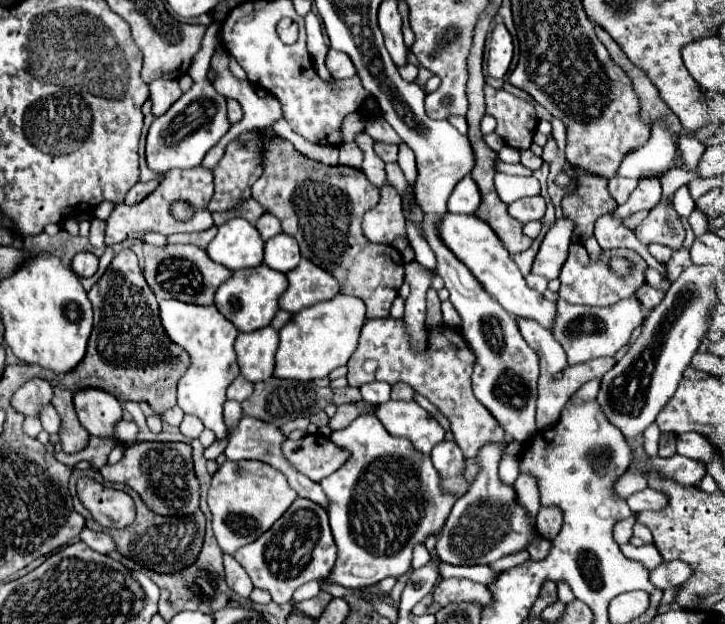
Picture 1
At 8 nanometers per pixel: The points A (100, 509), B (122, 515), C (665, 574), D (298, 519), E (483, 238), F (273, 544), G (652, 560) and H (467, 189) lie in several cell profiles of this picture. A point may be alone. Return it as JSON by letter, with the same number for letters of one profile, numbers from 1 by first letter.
{"A":1,"B":1,"C":2,"D":3,"E":4,"F":3,"G":5,"H":6}

